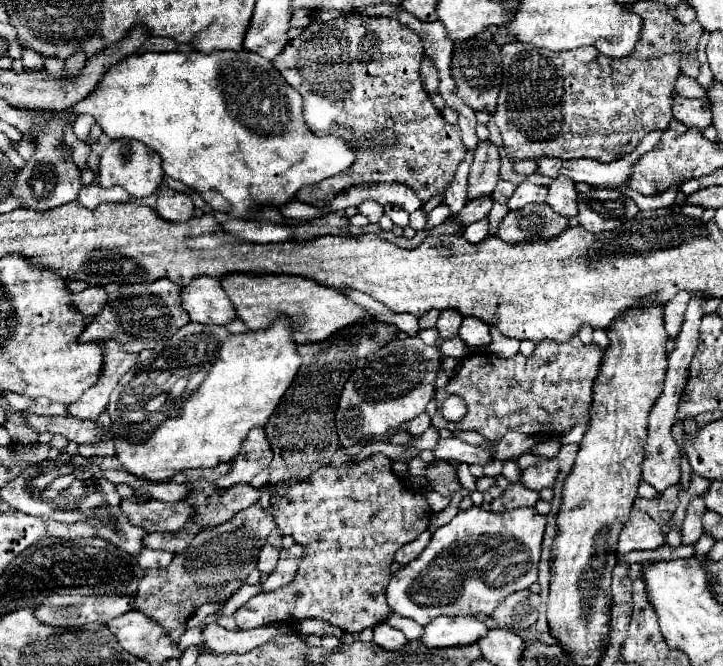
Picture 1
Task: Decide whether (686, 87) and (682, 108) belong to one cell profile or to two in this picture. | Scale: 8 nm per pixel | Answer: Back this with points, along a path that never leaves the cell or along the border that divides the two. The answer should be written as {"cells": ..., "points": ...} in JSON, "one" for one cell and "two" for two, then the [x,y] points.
{"cells":"two","points":[[675,93],[677,95],[680,95],[681,97],[686,98],[706,99]]}

